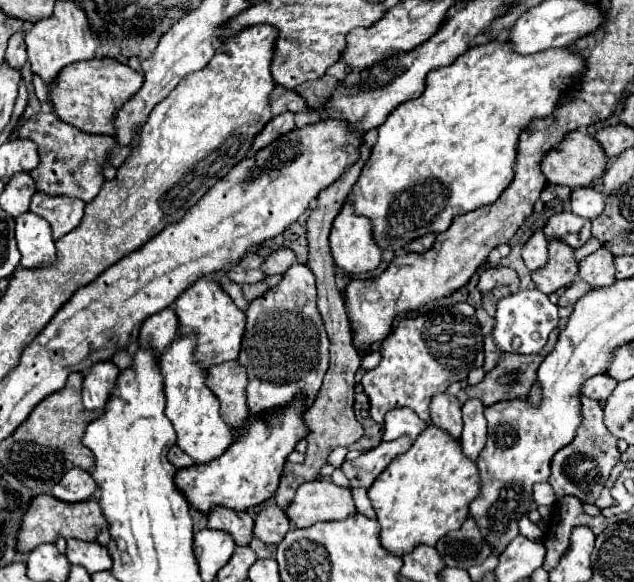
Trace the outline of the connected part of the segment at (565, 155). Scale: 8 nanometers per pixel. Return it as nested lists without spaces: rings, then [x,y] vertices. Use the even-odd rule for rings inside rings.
[[[579,130],[567,134],[567,138],[557,148],[553,148],[551,152],[547,152],[545,158],[543,158],[543,162],[541,162],[541,170],[543,170],[543,174],[547,176],[547,180],[551,184],[569,186],[569,188],[587,188],[587,186],[593,186],[593,182],[603,176],[605,166],[607,166],[607,156],[605,156],[601,144],[595,142],[593,136],[583,134]]]

